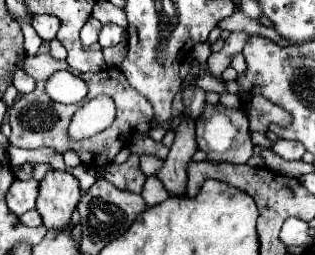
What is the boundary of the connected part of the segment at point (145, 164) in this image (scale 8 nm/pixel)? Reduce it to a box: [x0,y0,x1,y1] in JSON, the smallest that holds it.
[140,155,162,177]

